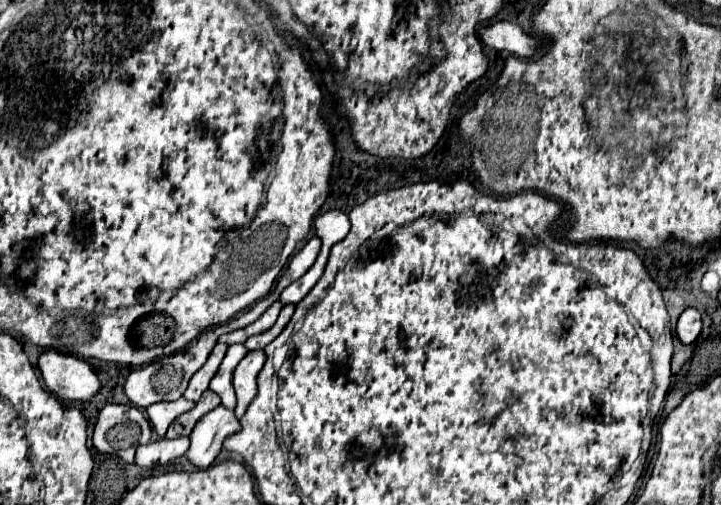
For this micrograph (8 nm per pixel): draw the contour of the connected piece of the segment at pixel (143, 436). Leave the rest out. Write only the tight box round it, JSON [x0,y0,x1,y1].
[93,404,153,454]

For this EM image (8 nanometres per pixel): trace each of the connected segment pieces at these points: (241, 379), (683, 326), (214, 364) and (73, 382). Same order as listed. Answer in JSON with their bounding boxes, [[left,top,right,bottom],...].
[[233,350,267,418],[677,308,701,344],[183,342,227,402],[39,350,101,400]]

